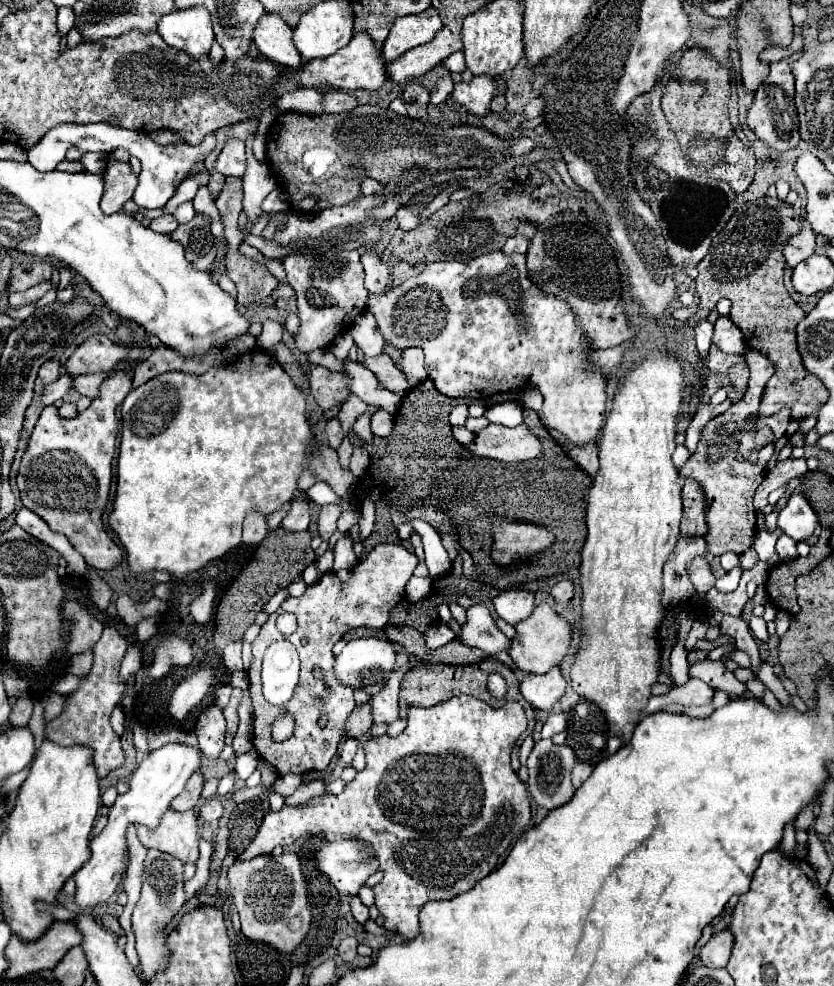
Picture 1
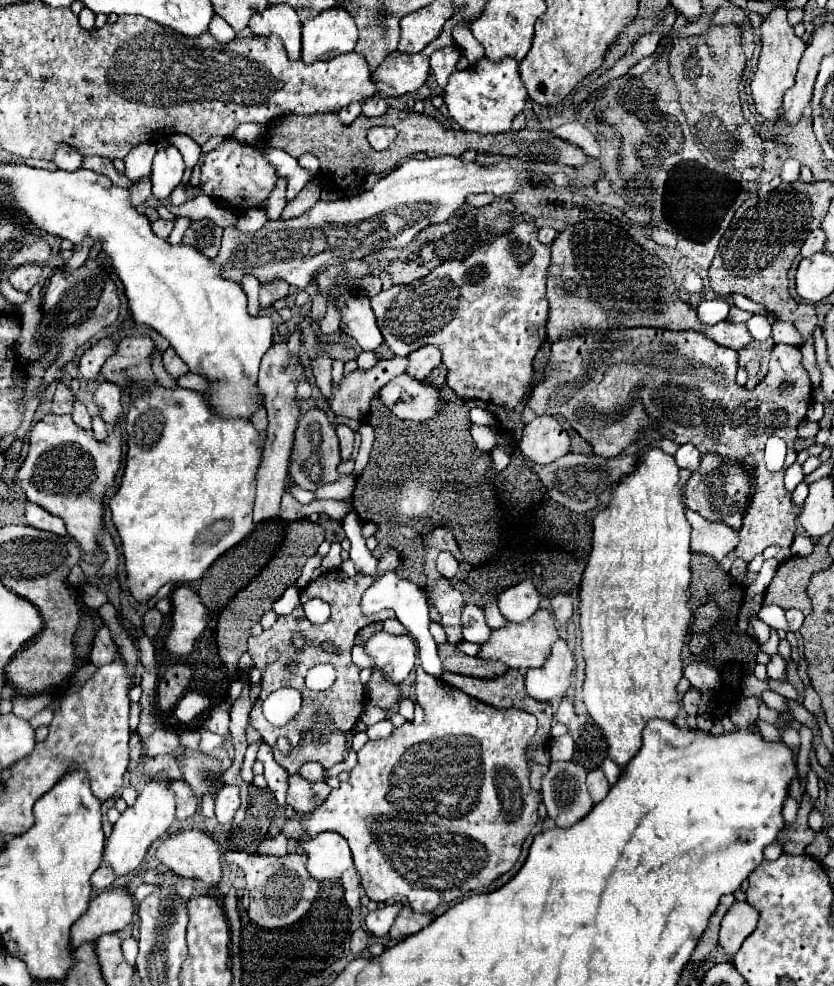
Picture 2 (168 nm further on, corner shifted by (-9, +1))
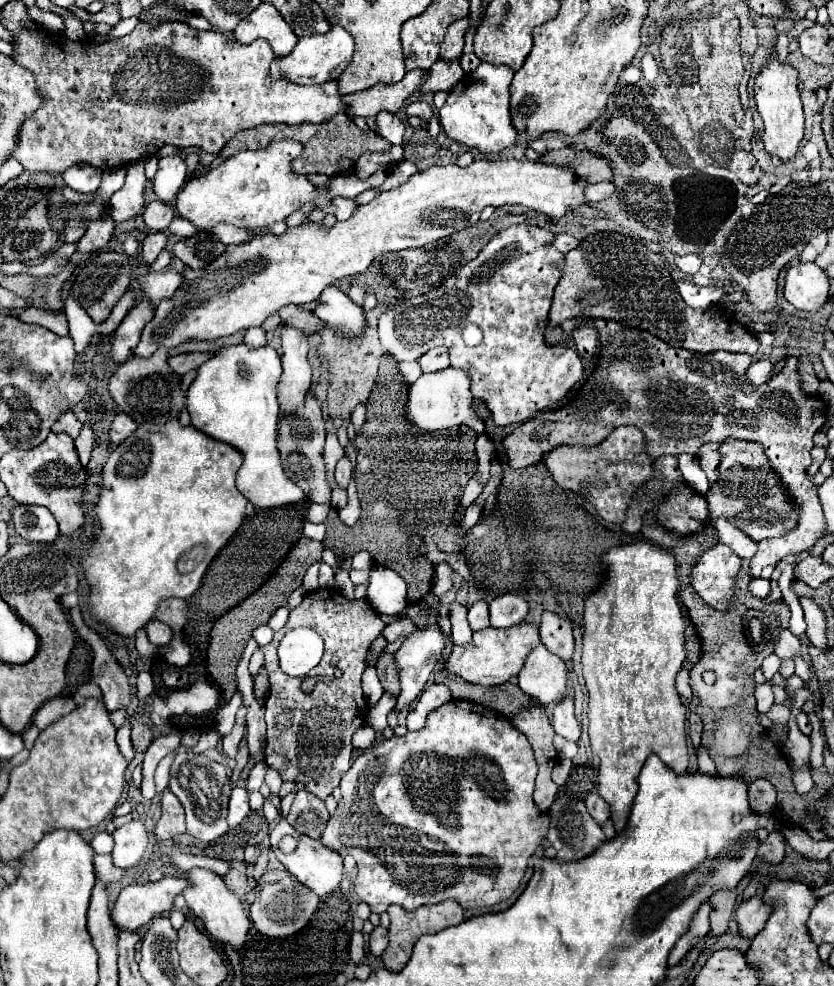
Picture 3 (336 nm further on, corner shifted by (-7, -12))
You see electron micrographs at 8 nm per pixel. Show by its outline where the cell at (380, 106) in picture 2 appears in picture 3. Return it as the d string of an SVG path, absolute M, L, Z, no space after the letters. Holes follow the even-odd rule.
M379 112L375 116L377 120L377 134L383 136L385 140L389 140L391 144L401 144L403 140L403 132L405 132L405 126L403 122L397 118L397 114L389 114L389 112Z

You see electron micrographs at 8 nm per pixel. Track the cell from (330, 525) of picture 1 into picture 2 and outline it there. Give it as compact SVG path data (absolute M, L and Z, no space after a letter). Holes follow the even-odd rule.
M331 543L329 555L321 561L321 571L323 571L323 573L325 573L325 571L335 571L335 569L339 569L341 562L341 543Z

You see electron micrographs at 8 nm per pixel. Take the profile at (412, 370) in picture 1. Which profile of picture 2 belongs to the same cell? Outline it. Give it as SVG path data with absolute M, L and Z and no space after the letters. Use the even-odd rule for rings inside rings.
M425 345L409 355L407 375L423 381L441 363L441 351L433 345Z

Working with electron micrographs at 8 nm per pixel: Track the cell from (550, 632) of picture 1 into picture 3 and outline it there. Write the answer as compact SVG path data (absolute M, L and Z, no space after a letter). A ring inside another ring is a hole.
M519 624L511 628L493 628L487 626L479 632L473 634L473 644L467 648L463 646L453 646L451 658L445 662L445 668L463 680L469 680L473 684L483 684L483 686L497 686L507 682L509 678L517 676L525 664L527 654L539 646L539 628L535 624Z

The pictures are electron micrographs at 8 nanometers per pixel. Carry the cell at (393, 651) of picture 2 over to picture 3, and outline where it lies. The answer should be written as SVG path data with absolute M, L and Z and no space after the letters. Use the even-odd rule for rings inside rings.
M431 620L429 628L423 628L417 636L403 642L403 646L395 652L401 688L395 705L398 710L411 704L423 692L429 674L441 660L443 644L445 636L441 634L437 622Z

